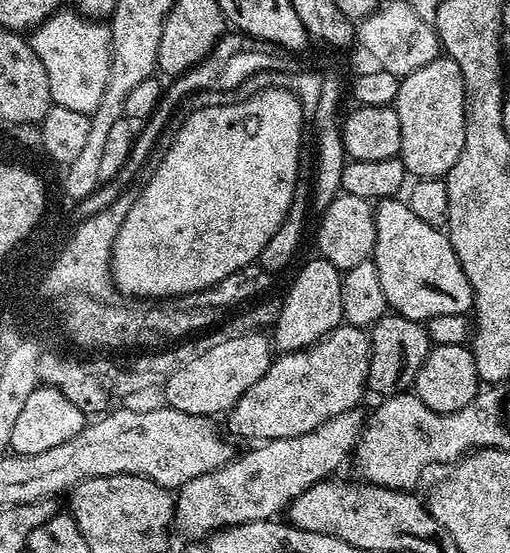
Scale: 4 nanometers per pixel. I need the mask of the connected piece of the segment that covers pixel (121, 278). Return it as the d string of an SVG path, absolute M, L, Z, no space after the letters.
M274 87L260 89L259 93L232 105L216 103L216 105L207 105L204 109L195 109L187 118L182 118L170 151L165 155L165 159L161 159L161 163L148 185L141 189L140 197L130 208L125 223L121 225L116 241L112 245L109 277L114 288L127 299L183 297L187 293L196 293L202 289L213 287L213 283L221 283L221 279L229 279L229 275L233 275L233 271L241 271L247 265L256 264L265 243L269 243L269 239L273 239L277 227L281 227L281 223L287 218L287 213L296 204L294 191L301 178L299 148L303 145L303 120L305 120L305 114L301 103L292 95L291 91Z

